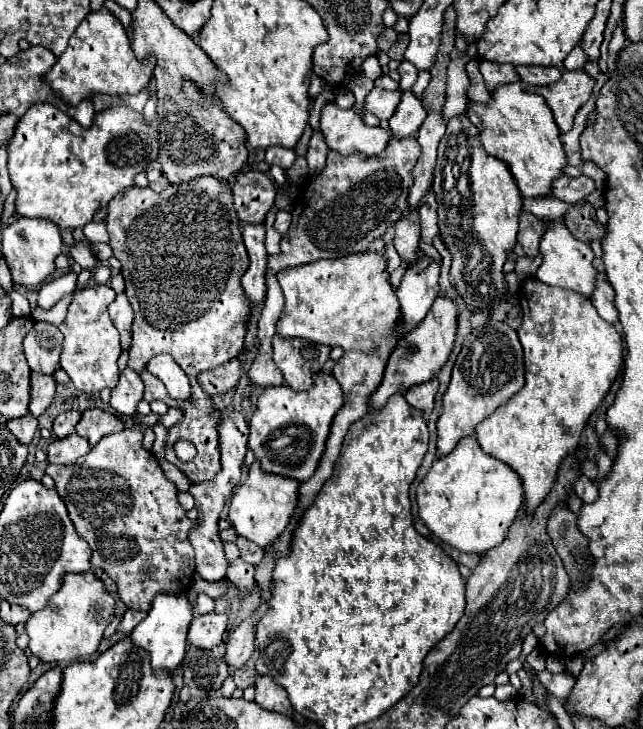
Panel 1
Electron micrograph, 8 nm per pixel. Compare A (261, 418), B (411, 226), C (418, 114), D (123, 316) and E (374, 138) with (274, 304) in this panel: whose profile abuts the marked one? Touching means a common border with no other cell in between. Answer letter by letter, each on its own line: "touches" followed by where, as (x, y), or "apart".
A: touches (271, 385)
B: touches (400, 216)
C: touches (402, 136)
D: apart
E: touches (362, 152)

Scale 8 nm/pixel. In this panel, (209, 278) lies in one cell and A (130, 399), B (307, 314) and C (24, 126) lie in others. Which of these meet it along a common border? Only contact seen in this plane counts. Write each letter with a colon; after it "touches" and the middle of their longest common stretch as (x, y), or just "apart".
A: touches (140, 378)
B: apart
C: touches (119, 194)

